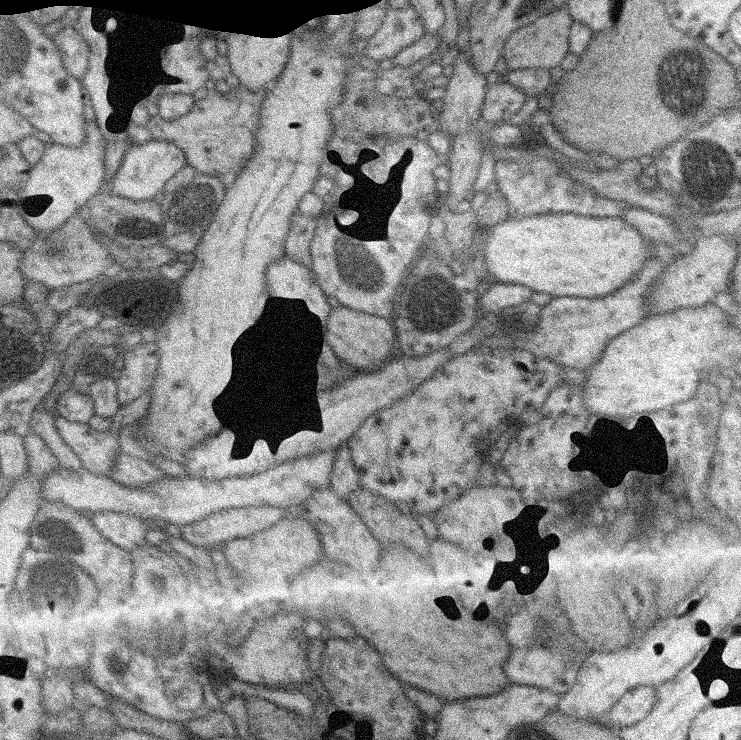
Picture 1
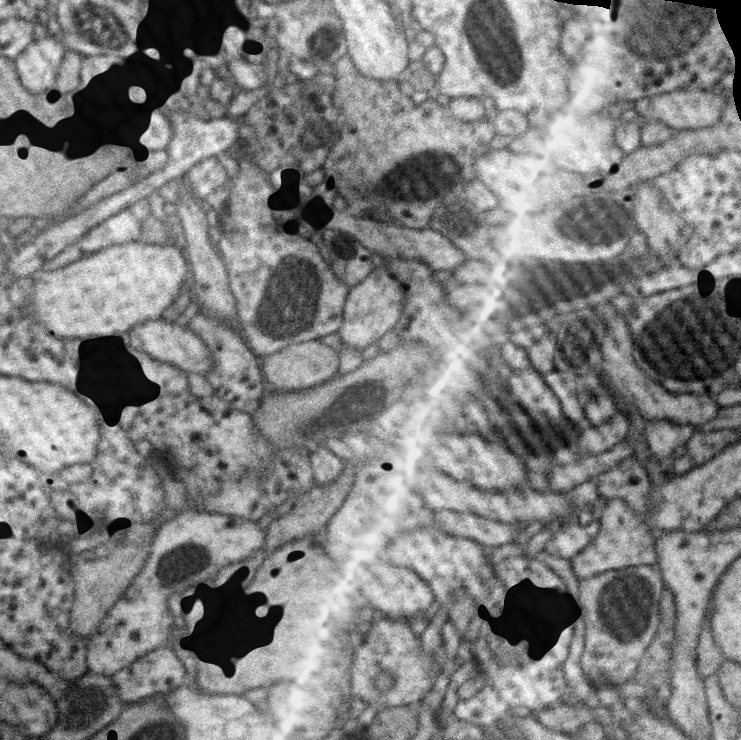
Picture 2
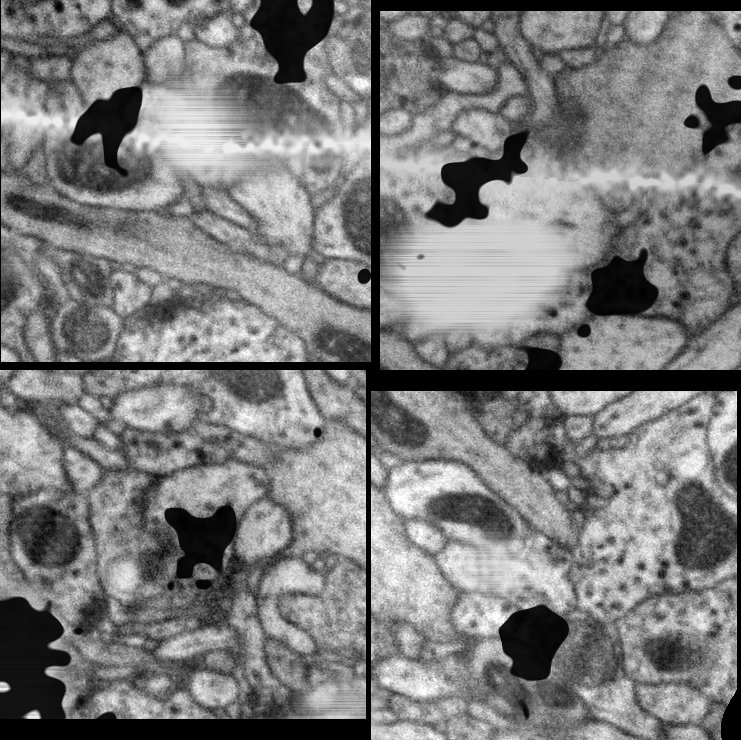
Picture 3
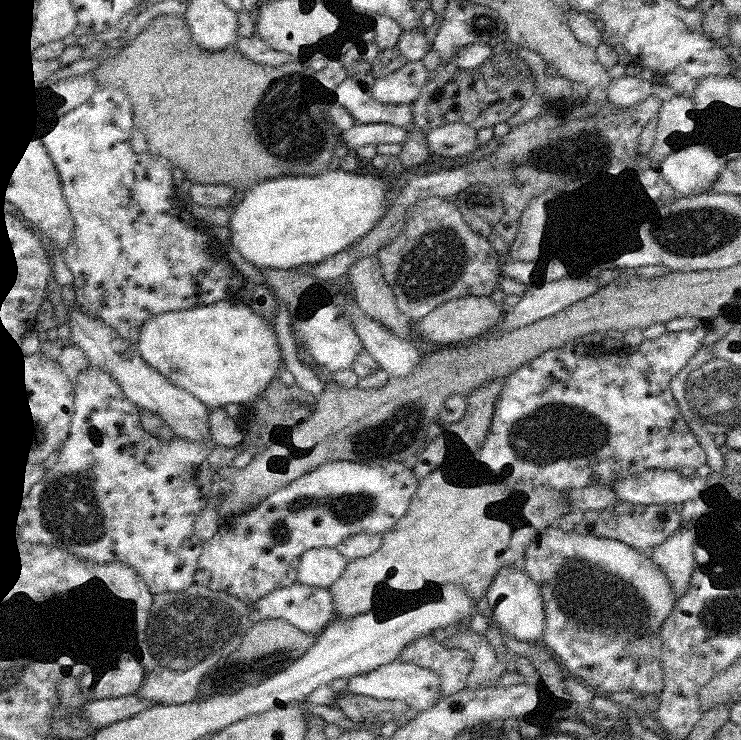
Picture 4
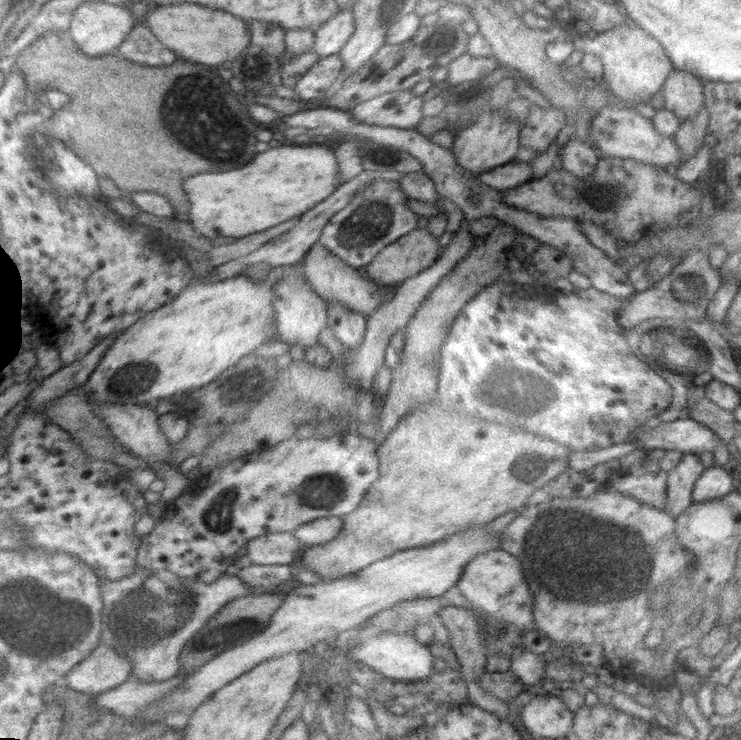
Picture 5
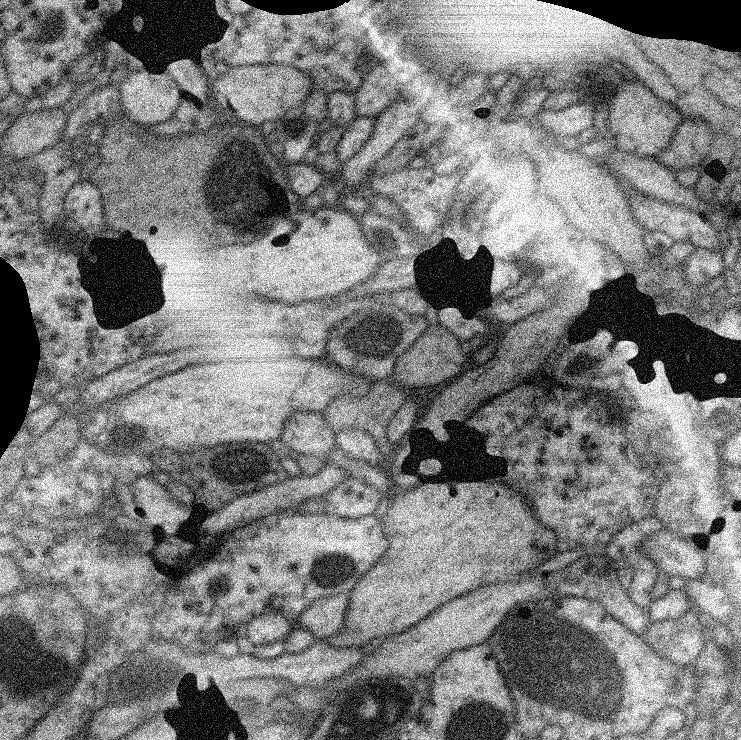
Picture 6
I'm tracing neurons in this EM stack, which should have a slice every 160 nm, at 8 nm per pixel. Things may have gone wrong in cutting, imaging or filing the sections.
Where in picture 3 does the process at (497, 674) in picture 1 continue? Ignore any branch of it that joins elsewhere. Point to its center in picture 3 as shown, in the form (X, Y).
(345, 499)

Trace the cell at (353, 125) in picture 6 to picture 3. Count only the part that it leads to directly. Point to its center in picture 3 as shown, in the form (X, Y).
(459, 76)

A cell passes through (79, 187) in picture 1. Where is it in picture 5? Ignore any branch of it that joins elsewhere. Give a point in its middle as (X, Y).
(634, 65)

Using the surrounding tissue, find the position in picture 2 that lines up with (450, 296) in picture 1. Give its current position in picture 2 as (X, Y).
(197, 327)

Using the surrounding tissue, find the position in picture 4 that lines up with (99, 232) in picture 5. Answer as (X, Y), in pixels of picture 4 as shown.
(154, 220)

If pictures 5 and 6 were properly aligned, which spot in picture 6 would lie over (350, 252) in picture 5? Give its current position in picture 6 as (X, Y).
(351, 358)

